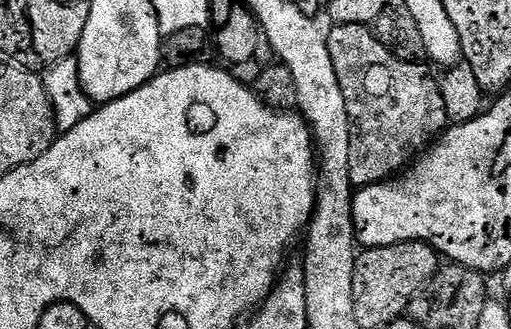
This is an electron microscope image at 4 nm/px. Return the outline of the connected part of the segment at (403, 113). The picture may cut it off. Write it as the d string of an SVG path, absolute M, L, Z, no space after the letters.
M335 24L332 32L326 33L329 46L329 58L333 58L333 70L337 70L337 78L341 86L341 94L345 94L345 110L351 127L349 138L349 178L356 189L367 188L370 184L379 184L383 180L392 179L396 174L404 171L434 141L443 135L449 121L445 110L445 98L439 89L439 80L430 72L432 69L423 62L408 62L399 60L395 55L376 38L374 31L365 24Z

